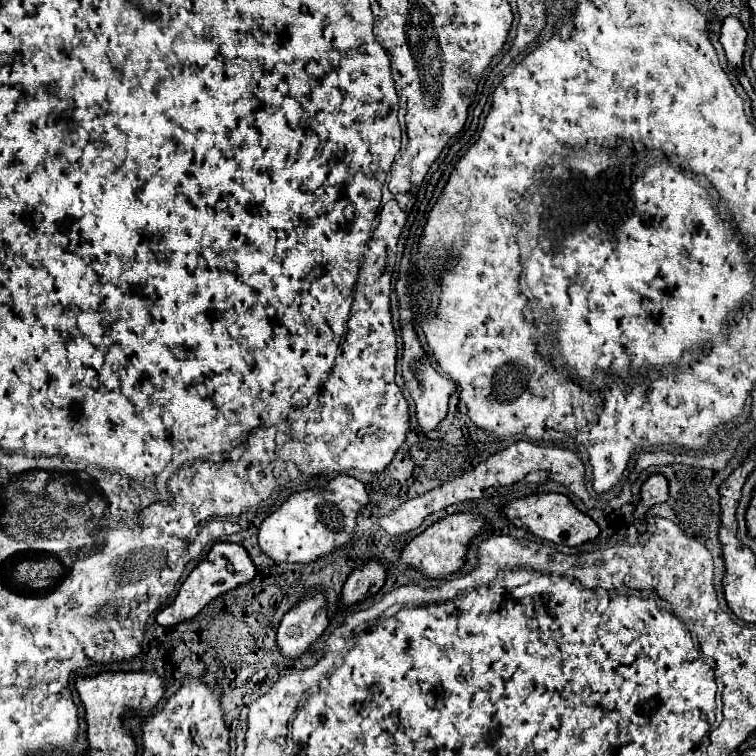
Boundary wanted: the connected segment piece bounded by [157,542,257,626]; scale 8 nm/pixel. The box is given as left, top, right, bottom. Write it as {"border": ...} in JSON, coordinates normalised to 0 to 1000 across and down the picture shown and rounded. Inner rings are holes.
{"border":[[[287,717],[279,730],[274,733],[274,738],[247,762],[247,767],[242,770],[234,791],[229,794],[229,799],[224,799],[221,804],[216,804],[208,812],[208,825],[213,828],[231,828],[239,823],[253,820],[255,815],[261,815],[266,810],[266,804],[271,804],[279,794],[295,788],[298,783],[319,775],[319,772],[329,772],[335,765],[340,762],[340,751],[332,743],[327,728],[316,720],[303,720],[303,717]]]}

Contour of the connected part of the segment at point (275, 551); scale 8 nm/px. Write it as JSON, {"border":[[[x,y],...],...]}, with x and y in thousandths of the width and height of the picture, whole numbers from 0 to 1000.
{"border":[[[446,630],[430,648],[401,648],[385,653],[343,698],[343,722],[364,743],[411,746],[435,735],[446,725],[456,725],[472,701],[472,683],[488,667],[488,653],[480,638],[464,630]]]}

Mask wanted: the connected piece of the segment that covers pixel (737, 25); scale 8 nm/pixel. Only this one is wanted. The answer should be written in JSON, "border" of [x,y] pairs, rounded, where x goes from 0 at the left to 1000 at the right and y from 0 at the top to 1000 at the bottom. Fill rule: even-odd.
{"border":[[[972,21],[959,24],[959,29],[954,34],[954,50],[951,50],[951,56],[956,58],[959,71],[962,71],[962,82],[967,82],[970,93],[975,93],[978,85],[983,82],[985,50],[988,50],[988,42],[980,34],[980,29]]]}

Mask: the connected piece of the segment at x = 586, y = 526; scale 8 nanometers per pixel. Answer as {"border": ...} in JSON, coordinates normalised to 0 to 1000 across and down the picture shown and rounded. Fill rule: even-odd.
{"border":[[[713,653],[713,656],[697,656],[689,661],[679,661],[668,669],[668,680],[681,696],[694,698],[705,704],[708,709],[734,717],[734,720],[769,722],[792,709],[792,696],[779,683],[766,677],[758,669],[758,664],[745,653]]]}

